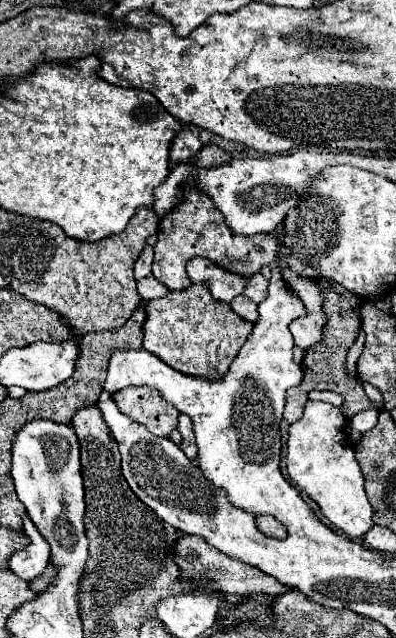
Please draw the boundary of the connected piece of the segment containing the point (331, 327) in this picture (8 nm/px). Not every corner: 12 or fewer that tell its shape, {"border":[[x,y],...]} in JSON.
{"border":[[326,291],[326,339],[304,353],[304,393],[334,391],[351,418],[375,408],[346,369],[360,301]]}

